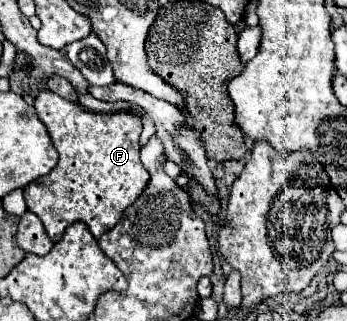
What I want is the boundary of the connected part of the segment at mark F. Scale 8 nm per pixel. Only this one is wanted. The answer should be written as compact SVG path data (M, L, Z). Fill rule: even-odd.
M48 89L38 93L34 107L60 153L60 161L52 173L24 187L28 209L40 217L54 243L60 241L64 229L76 221L86 223L90 233L98 239L122 219L124 211L138 199L150 179L140 163L138 137L142 133L142 119L128 111L86 111L78 103Z

